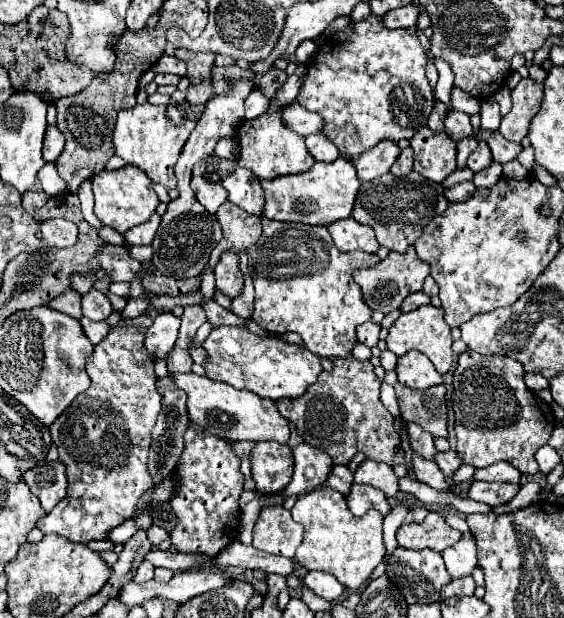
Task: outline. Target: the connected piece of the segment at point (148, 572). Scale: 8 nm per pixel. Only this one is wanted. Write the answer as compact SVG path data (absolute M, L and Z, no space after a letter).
M143 561L143 563L137 567L137 573L135 573L133 581L145 583L145 581L149 581L149 579L153 579L153 565L151 565L149 561Z

